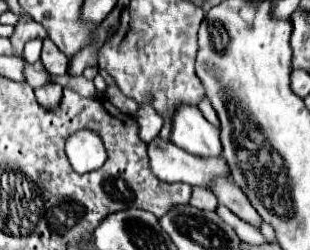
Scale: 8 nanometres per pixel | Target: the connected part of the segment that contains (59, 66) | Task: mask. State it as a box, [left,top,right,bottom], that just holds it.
[41,38,69,75]

